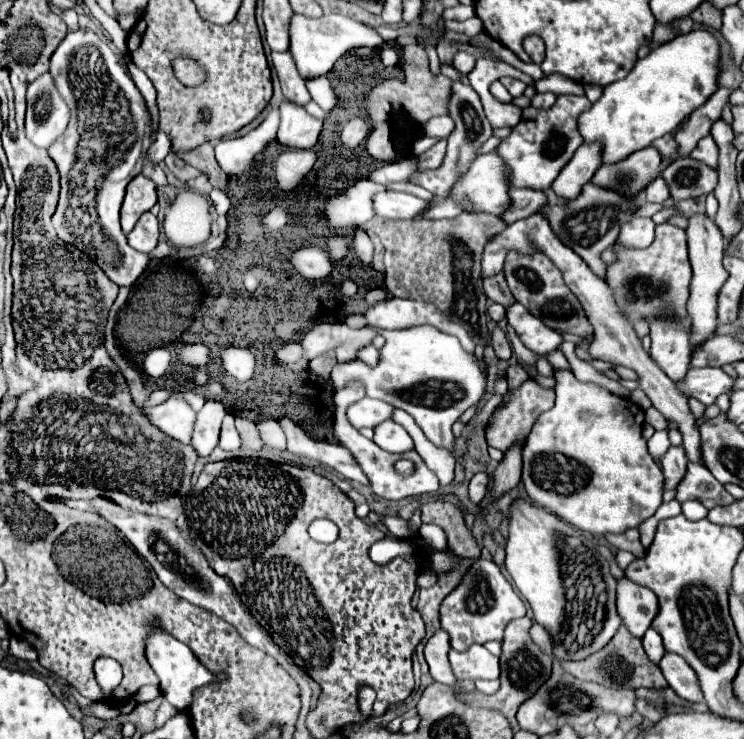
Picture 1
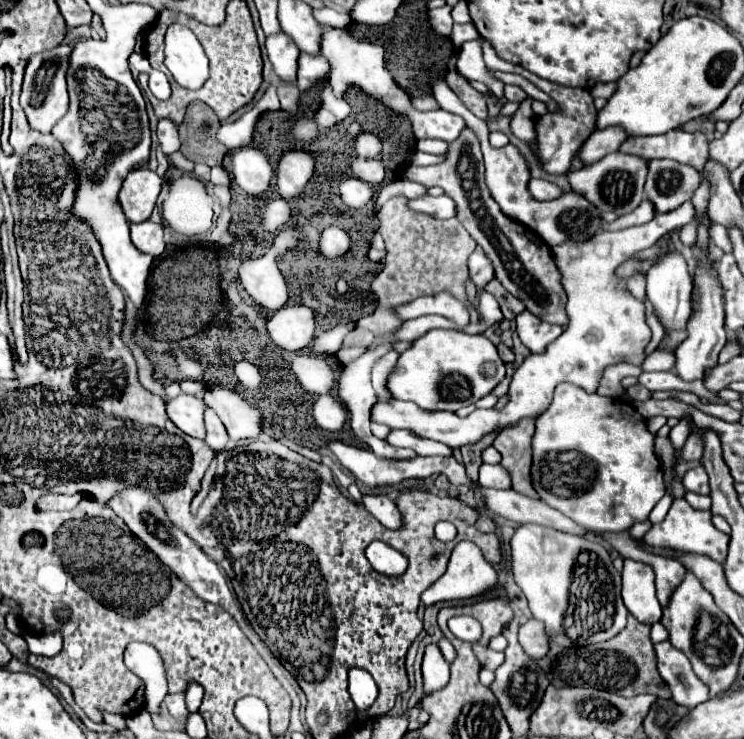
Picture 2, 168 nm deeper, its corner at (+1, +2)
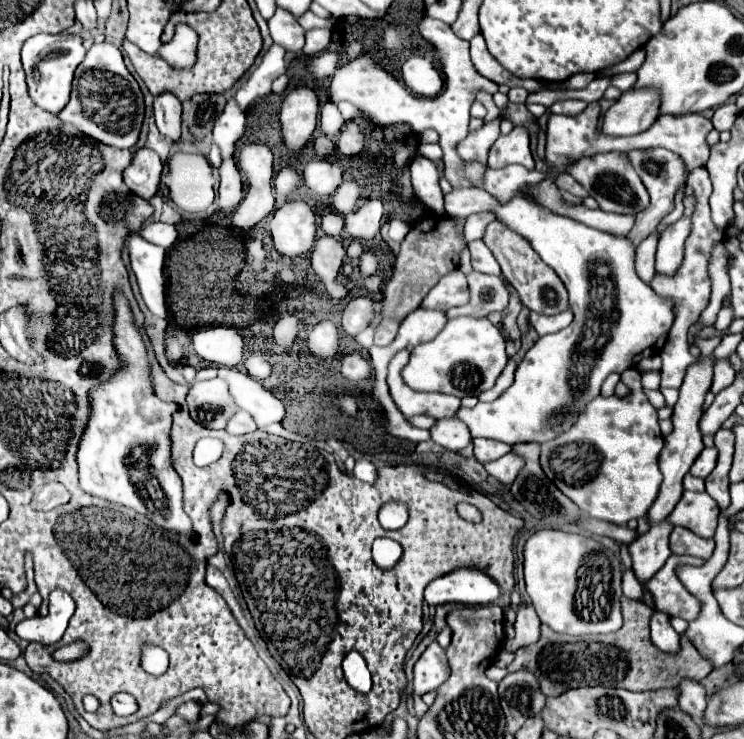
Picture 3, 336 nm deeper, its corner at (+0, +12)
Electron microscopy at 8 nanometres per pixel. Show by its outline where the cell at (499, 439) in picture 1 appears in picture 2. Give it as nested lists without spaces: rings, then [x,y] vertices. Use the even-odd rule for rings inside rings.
[[[522,418],[516,426],[506,426],[494,440],[494,448],[502,454],[502,466],[510,472],[512,488],[524,496],[538,498],[530,484],[532,450],[530,440],[534,434],[534,418]]]

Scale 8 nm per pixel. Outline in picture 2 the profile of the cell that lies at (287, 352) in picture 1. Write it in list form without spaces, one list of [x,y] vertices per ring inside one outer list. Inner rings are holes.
[[[346,324],[346,326],[336,326],[324,334],[320,334],[318,338],[312,340],[312,344],[308,346],[310,352],[314,354],[334,354],[338,352],[344,336],[354,328],[354,324]]]

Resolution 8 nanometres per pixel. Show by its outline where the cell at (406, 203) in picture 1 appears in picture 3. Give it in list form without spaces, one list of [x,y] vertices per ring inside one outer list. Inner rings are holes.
[[[483,188],[453,190],[451,194],[445,196],[445,212],[449,216],[463,216],[463,218],[467,218],[473,212],[493,212],[499,222],[503,222],[519,236],[529,240],[529,244],[541,256],[541,260],[549,264],[563,280],[565,288],[569,290],[569,306],[575,314],[575,320],[567,328],[555,334],[541,336],[533,344],[533,348],[525,354],[525,358],[521,360],[515,372],[515,382],[495,402],[489,402],[489,404],[479,402],[475,408],[461,408],[455,414],[455,418],[461,418],[469,426],[473,438],[477,436],[493,438],[509,446],[529,444],[529,442],[543,444],[545,440],[553,440],[553,436],[559,436],[561,432],[569,430],[577,422],[577,416],[585,410],[585,404],[589,404],[589,400],[593,400],[599,394],[603,380],[611,372],[621,374],[623,370],[633,368],[643,356],[661,352],[675,320],[673,300],[657,296],[657,292],[653,292],[653,288],[647,286],[637,276],[635,248],[629,238],[613,236],[613,234],[589,228],[577,220],[559,216],[523,198],[521,194],[515,194],[509,202],[499,202]]]

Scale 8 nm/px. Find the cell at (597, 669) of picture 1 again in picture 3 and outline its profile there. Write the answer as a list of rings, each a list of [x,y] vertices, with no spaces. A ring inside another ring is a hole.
[[[621,598],[623,626],[615,634],[601,636],[569,636],[553,632],[549,626],[541,624],[541,638],[525,648],[515,652],[515,660],[509,664],[509,672],[529,670],[537,676],[541,692],[545,696],[561,696],[569,688],[579,686],[611,686],[619,688],[619,682],[625,690],[643,692],[657,688],[677,688],[685,678],[703,680],[713,664],[705,660],[689,638],[683,638],[683,646],[677,654],[661,652],[649,638],[649,618],[651,608],[643,602]],[[555,660],[555,664],[553,664]]]

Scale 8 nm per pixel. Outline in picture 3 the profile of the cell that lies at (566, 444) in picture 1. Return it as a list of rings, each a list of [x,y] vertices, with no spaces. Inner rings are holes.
[[[631,368],[631,374],[629,378],[625,378],[625,384],[629,388],[627,396],[597,396],[589,402],[587,410],[579,416],[577,424],[571,430],[541,444],[541,468],[555,482],[555,486],[561,488],[561,492],[569,496],[583,514],[613,524],[627,524],[631,518],[645,516],[649,506],[655,502],[663,480],[657,460],[665,440],[659,430],[657,410],[647,400],[641,388],[641,374],[637,370]]]

